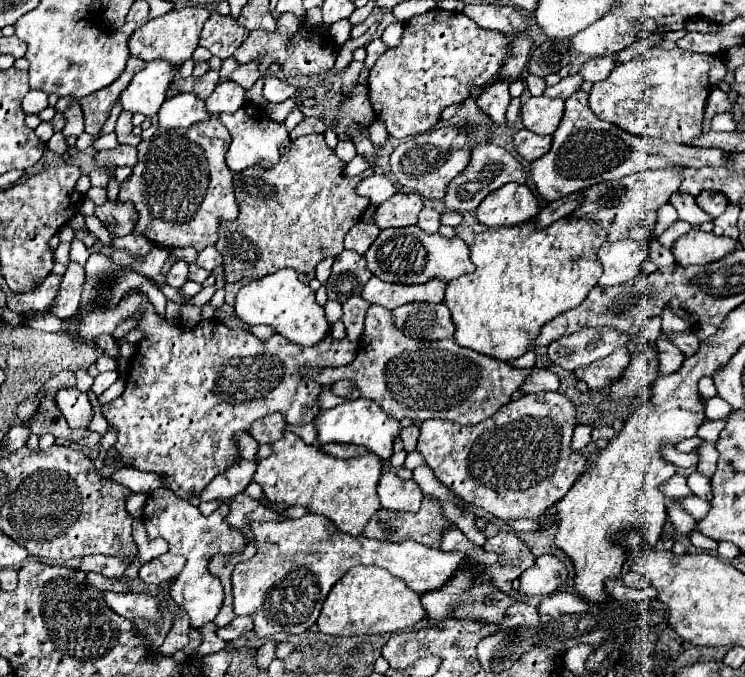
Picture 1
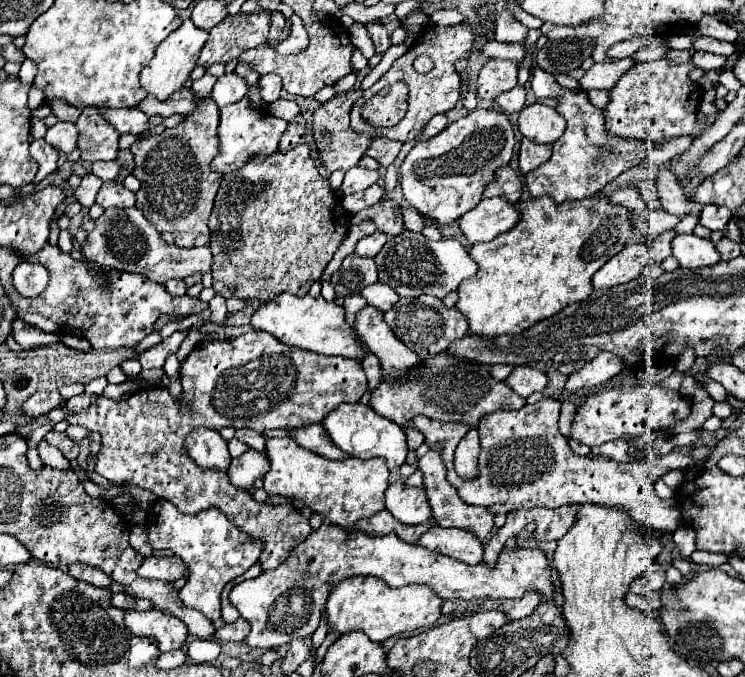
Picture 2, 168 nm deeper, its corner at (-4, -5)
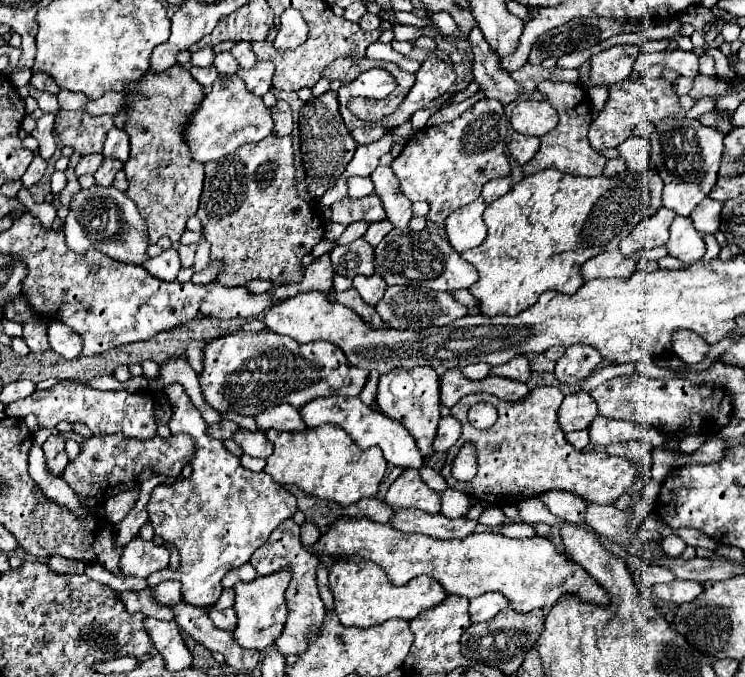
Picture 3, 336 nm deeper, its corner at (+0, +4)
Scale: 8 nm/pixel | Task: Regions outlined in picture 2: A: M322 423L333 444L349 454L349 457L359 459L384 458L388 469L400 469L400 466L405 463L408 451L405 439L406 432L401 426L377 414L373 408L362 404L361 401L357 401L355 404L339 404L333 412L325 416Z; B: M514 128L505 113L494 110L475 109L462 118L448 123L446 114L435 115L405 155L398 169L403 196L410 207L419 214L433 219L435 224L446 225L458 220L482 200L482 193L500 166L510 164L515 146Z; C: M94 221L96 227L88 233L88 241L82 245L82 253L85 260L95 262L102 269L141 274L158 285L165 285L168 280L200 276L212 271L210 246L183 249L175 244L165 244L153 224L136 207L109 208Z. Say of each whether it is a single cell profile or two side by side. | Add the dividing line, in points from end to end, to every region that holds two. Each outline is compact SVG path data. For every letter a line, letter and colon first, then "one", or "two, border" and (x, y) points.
A: one
B: two, border (448, 123), (435, 135), (421, 141), (416, 141)
C: one

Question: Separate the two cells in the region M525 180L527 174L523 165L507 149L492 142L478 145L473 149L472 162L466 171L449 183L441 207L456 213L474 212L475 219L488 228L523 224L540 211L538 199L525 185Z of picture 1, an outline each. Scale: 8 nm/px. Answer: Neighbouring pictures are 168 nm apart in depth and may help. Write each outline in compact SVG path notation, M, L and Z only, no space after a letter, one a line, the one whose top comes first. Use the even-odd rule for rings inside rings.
M492 142L478 145L476 149L473 149L472 162L466 171L449 183L448 193L442 200L441 207L456 213L474 212L489 193L500 189L503 184L525 184L525 180L527 180L527 174L523 165L507 149Z
M503 184L475 209L475 219L485 227L515 226L539 214L538 199L525 184Z

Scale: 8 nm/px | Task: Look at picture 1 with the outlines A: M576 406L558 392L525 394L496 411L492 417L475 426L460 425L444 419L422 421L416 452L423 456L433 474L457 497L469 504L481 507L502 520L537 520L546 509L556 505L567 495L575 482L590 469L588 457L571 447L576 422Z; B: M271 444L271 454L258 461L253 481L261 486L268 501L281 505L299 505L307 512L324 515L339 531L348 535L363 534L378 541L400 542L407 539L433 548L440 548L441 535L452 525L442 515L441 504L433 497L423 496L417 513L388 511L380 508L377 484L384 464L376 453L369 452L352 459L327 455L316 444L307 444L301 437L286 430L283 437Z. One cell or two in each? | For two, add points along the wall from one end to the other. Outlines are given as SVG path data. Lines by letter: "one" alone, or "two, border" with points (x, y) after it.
A: one
B: two, border (380, 508), (370, 517), (362, 529), (362, 533)

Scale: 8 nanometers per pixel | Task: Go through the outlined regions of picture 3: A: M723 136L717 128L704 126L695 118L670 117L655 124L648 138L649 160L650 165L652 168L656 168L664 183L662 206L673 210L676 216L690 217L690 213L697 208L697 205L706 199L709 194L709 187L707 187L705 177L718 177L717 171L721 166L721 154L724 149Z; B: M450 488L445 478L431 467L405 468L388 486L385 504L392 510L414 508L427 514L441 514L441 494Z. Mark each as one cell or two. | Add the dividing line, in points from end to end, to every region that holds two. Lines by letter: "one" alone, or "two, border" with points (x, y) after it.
A: one
B: two, border (418, 469), (422, 480), (439, 493)

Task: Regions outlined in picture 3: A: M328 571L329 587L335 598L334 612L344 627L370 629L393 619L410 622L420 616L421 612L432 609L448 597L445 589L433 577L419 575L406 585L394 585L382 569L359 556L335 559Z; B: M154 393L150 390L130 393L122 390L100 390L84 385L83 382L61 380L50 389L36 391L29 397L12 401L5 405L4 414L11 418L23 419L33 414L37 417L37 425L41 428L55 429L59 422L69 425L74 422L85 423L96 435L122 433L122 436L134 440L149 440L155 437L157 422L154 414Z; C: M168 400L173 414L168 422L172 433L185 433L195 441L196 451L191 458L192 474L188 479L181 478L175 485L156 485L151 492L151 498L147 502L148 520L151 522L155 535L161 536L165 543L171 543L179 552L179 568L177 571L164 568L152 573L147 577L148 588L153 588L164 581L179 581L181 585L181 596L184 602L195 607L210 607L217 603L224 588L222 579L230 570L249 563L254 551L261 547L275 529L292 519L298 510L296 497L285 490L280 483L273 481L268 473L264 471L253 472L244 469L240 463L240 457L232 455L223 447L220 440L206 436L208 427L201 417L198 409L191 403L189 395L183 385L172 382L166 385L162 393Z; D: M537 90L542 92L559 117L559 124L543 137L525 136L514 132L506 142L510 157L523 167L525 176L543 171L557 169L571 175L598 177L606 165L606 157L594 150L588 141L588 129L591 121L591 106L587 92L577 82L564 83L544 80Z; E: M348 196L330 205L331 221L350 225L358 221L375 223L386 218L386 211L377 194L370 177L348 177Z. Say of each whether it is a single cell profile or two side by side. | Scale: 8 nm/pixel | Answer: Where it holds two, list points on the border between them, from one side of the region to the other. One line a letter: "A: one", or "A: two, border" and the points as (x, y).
A: one
B: one
C: one
D: two, border (540, 137), (539, 146), (535, 154), (521, 165)
E: two, border (373, 194), (359, 198), (347, 196)

